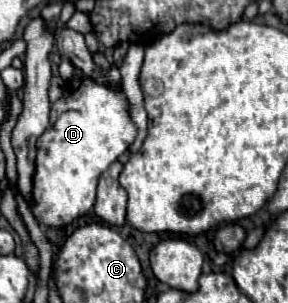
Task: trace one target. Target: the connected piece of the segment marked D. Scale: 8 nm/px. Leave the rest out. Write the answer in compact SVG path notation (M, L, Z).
M75 69L73 79L67 83L63 97L51 105L49 129L37 141L37 169L33 177L33 215L37 221L49 227L63 227L75 221L77 217L89 213L95 203L95 189L99 175L127 151L137 135L137 127L131 121L131 105L123 89L111 89L97 83L93 77L87 77L81 69Z

